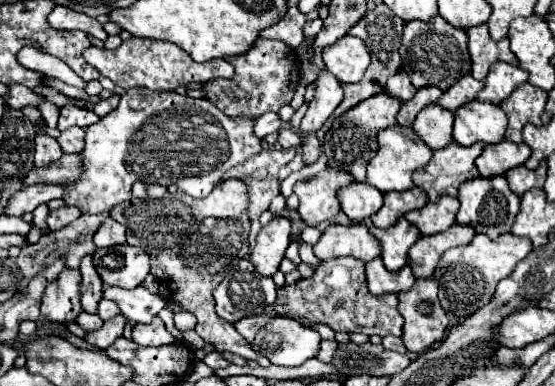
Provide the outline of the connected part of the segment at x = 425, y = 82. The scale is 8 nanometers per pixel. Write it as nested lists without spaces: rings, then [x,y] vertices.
[[[434,16],[428,22],[412,20],[404,26],[402,34],[402,70],[410,74],[410,80],[416,88],[438,86],[440,90],[448,90],[456,78],[470,74],[470,54],[468,54],[468,36],[464,30],[450,26],[442,16]]]

